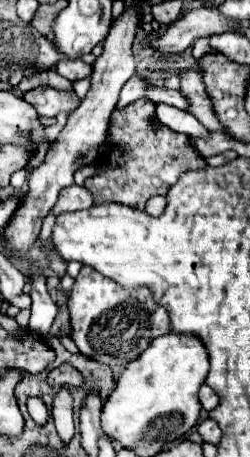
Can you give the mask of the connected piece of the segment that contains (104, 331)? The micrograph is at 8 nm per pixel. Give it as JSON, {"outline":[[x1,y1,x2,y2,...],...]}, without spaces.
{"outline":[[89,266,81,268,69,292,69,314,73,328,71,338,81,354,107,366,127,366,139,358,155,338,169,332,169,314,155,304,153,294,147,288,127,290]]}

